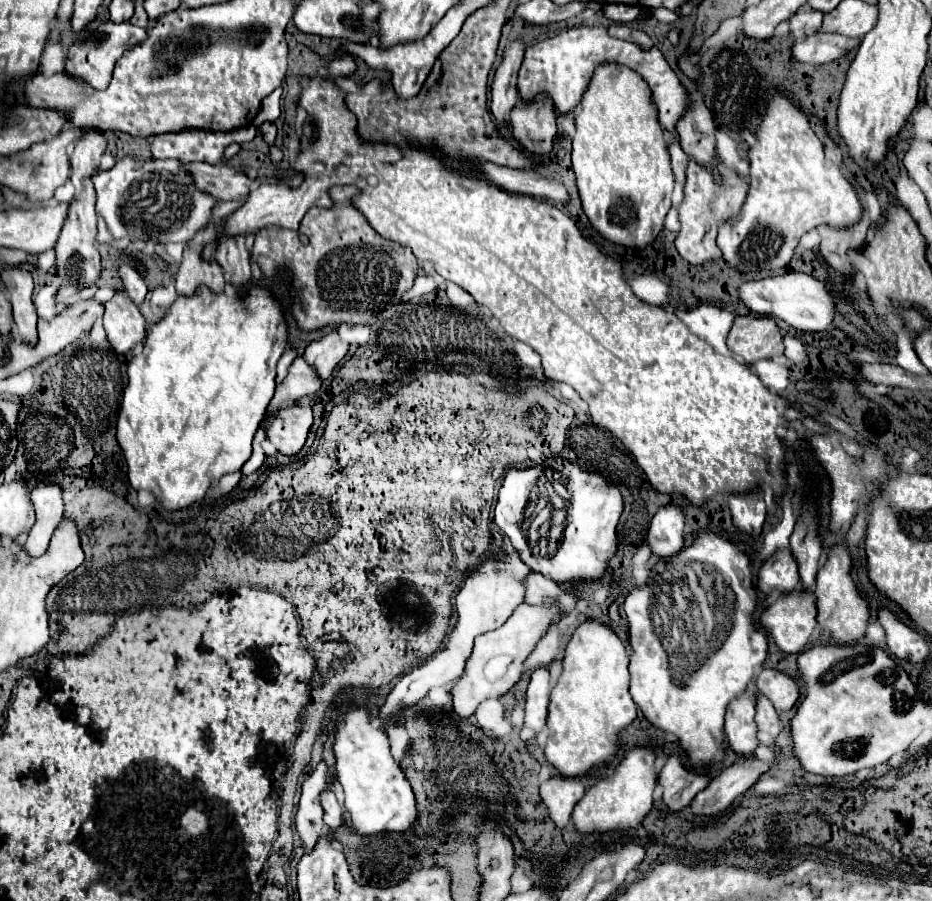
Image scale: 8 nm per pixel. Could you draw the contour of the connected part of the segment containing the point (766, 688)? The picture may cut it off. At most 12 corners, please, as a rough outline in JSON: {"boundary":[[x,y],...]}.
{"boundary":[[764,669],[756,687],[782,711],[800,697],[796,679]]}

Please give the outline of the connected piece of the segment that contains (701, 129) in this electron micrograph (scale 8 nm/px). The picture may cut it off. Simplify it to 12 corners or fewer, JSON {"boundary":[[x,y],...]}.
{"boundary":[[704,99],[676,123],[682,149],[714,167],[716,127]]}

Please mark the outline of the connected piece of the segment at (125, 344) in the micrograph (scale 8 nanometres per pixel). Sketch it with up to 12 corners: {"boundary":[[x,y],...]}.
{"boundary":[[124,291],[104,303],[104,327],[118,355],[146,337],[146,319]]}

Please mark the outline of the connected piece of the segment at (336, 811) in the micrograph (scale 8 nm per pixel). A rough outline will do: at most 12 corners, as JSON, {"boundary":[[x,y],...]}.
{"boundary":[[330,789],[322,791],[324,823],[330,829],[344,823],[344,809]]}

